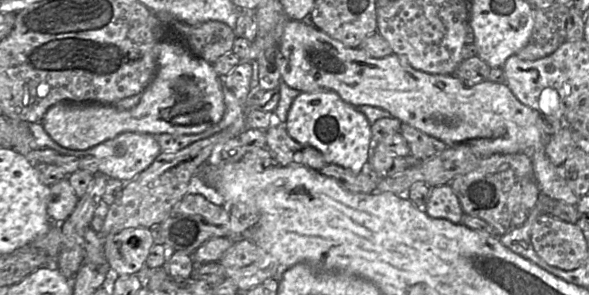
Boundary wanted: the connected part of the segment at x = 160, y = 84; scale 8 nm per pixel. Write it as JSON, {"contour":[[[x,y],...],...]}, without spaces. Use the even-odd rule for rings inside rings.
{"contour":[[[165,40],[159,44],[156,72],[141,93],[139,102],[128,110],[98,103],[60,102],[51,106],[41,120],[45,132],[60,146],[70,150],[86,150],[124,132],[139,132],[152,136],[168,133],[200,134],[218,124],[225,113],[222,81],[212,65],[192,54],[182,43]]]}

